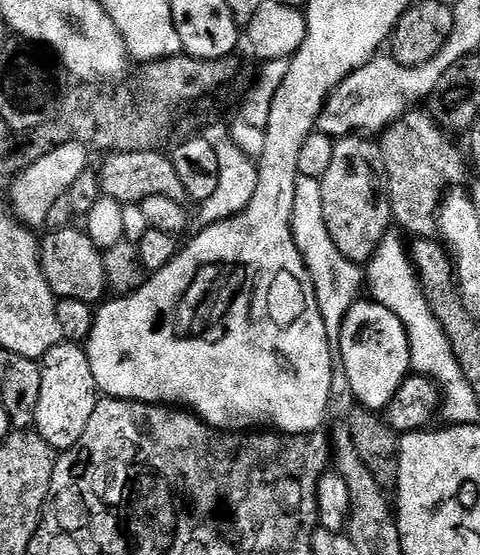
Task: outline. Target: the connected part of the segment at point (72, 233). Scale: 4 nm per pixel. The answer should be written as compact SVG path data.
M71 224L60 229L49 229L46 233L48 235L42 238L40 267L44 279L57 299L69 298L93 304L103 303L109 293L103 253L94 244L94 240L90 240L87 232L75 228L76 226Z

